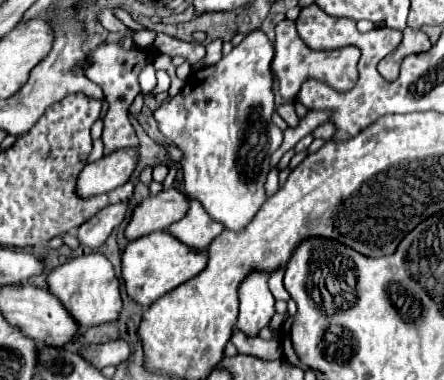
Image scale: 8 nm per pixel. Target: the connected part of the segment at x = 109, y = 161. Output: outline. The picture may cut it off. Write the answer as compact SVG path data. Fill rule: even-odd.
M139 147L119 149L117 153L101 157L81 171L81 177L77 179L77 193L81 193L81 197L93 197L97 193L107 193L119 185L125 185L137 163Z

